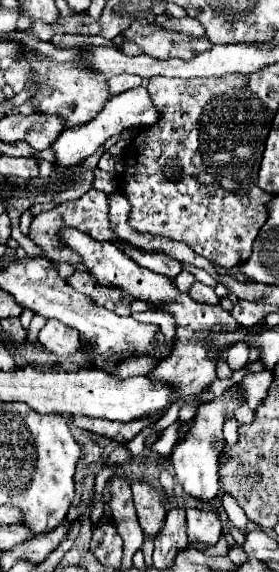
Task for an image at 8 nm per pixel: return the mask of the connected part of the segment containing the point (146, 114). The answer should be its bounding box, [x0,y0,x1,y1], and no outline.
[52,87,160,167]

